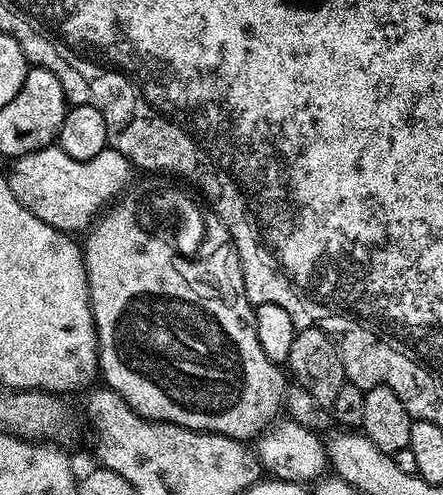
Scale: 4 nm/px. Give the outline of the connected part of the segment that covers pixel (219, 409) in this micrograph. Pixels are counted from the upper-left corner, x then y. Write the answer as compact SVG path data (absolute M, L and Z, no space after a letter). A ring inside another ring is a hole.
M113 206L87 232L88 240L83 240L82 243L84 268L88 273L88 292L92 302L92 316L96 322L96 341L100 348L99 374L108 382L105 383L107 390L118 393L118 397L122 397L122 401L143 419L152 419L156 423L173 423L191 431L209 431L215 435L225 435L241 441L255 440L264 434L270 421L277 418L275 415L281 414L282 400L286 394L285 372L281 364L270 361L270 357L262 353L262 345L258 345L256 312L253 304L249 303L248 298L244 296L244 274L240 268L240 259L232 259L232 303L228 303L228 307L220 307L220 303L212 303L212 299L200 299L200 295L196 295L196 291L192 291L192 287L188 287L188 283L184 283L184 279L176 275L176 267L172 267L172 255L168 255L168 247L164 247L164 243L156 243L156 239L148 239L148 235L144 235L144 231L140 231L140 227L132 223L131 206L123 206Z

